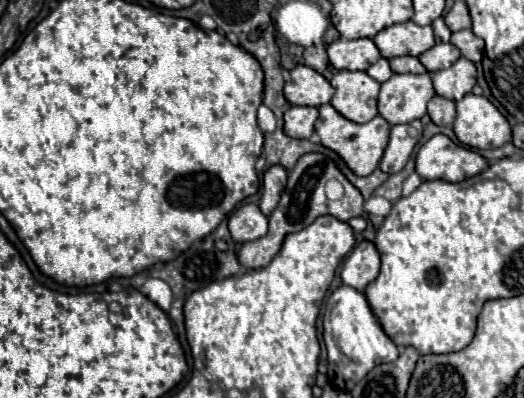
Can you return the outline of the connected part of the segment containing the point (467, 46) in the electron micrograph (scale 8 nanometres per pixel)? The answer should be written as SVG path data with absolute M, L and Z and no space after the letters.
M461 30L461 32L453 32L451 34L451 44L455 44L461 54L471 60L471 62L481 62L483 58L483 46L485 42L481 38L477 38L471 30Z

